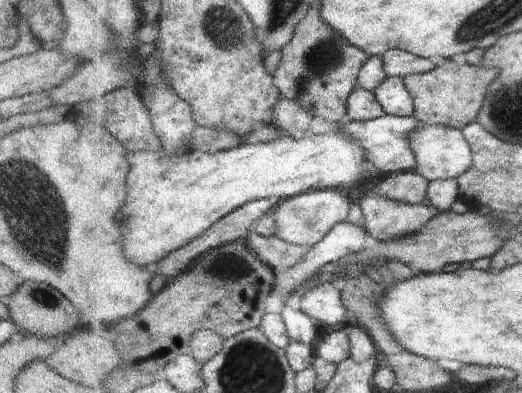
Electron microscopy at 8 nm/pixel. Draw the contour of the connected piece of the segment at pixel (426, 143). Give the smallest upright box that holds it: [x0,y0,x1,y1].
[413,124,475,181]

